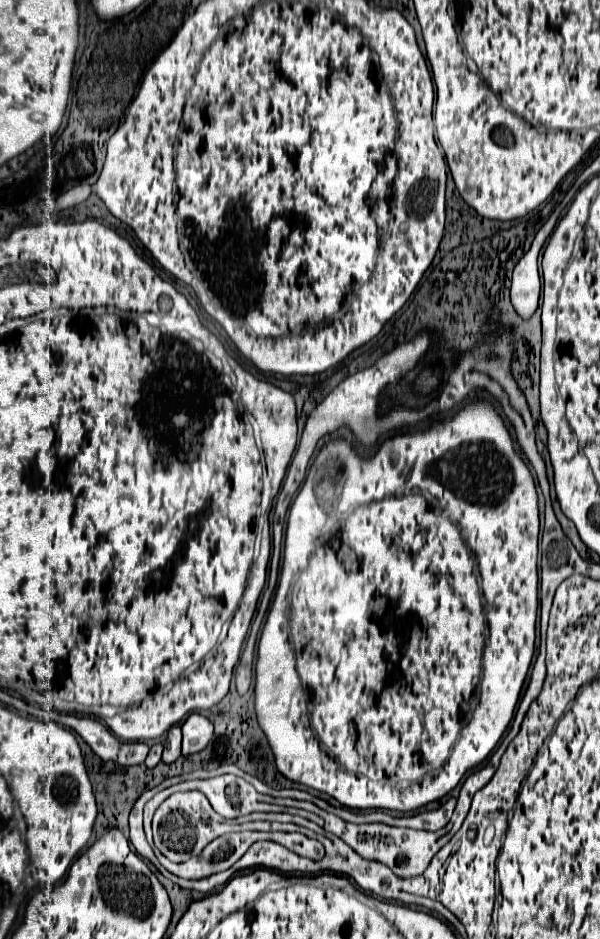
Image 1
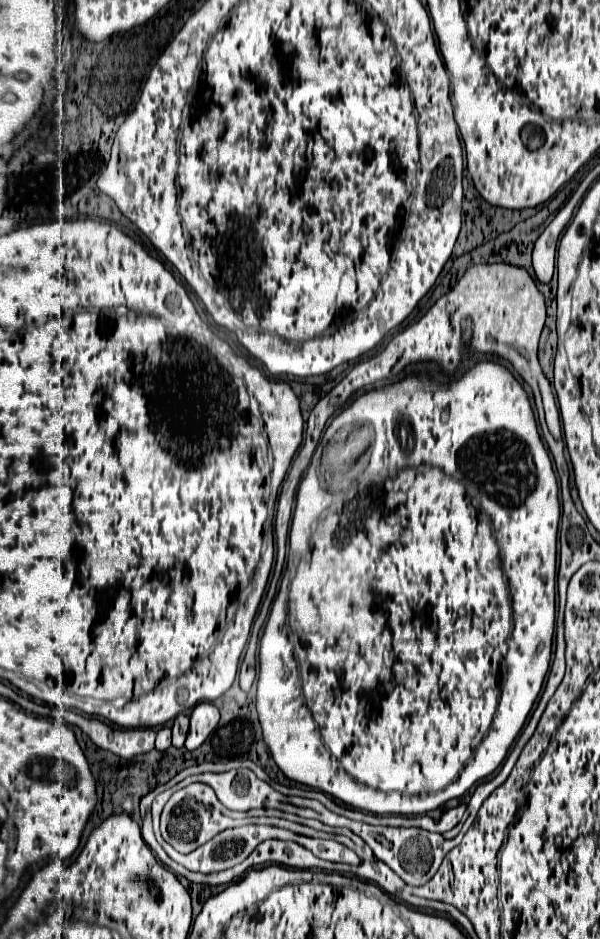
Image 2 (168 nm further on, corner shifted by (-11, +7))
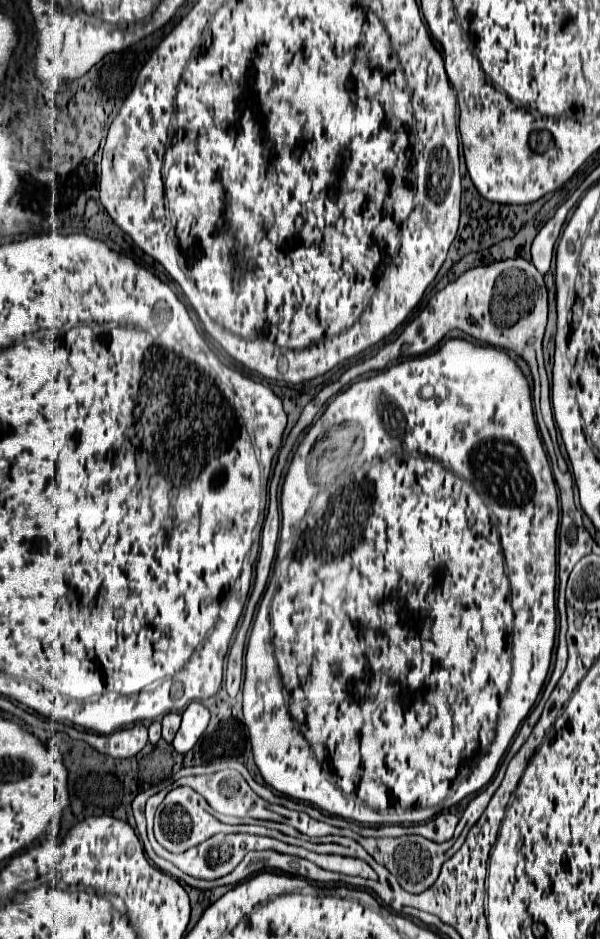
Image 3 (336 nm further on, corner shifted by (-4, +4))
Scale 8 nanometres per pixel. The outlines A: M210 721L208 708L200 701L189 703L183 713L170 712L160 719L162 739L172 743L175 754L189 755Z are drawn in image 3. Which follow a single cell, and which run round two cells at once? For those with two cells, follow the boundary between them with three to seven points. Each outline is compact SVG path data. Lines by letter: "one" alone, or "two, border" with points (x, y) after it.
A: two, border (181, 714), (180, 724), (172, 738), (172, 743)

